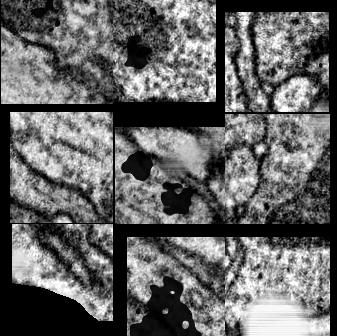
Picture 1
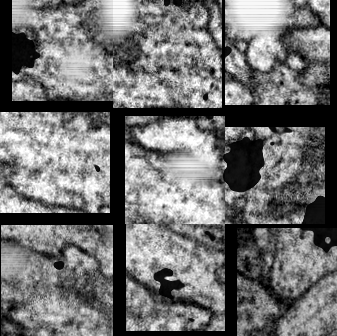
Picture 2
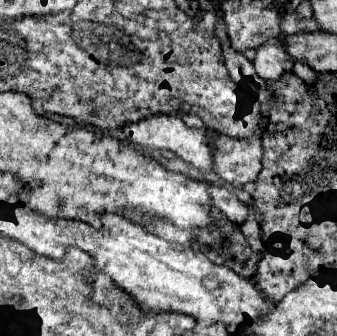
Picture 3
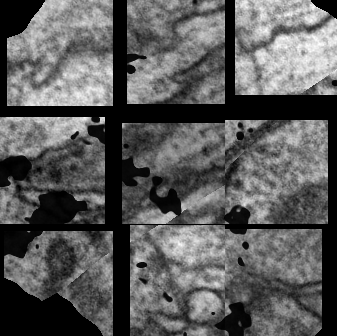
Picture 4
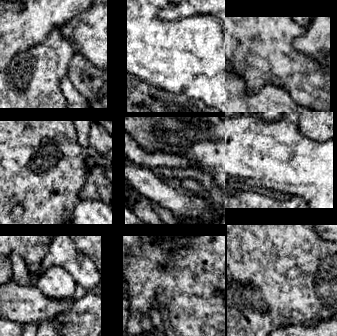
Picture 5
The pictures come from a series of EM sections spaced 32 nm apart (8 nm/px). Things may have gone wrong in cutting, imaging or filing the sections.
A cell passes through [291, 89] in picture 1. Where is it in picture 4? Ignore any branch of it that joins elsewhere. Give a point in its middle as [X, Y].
[203, 305]

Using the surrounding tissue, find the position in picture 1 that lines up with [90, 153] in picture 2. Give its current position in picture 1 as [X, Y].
[106, 143]

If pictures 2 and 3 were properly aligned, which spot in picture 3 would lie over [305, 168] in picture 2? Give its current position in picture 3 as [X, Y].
[318, 153]

